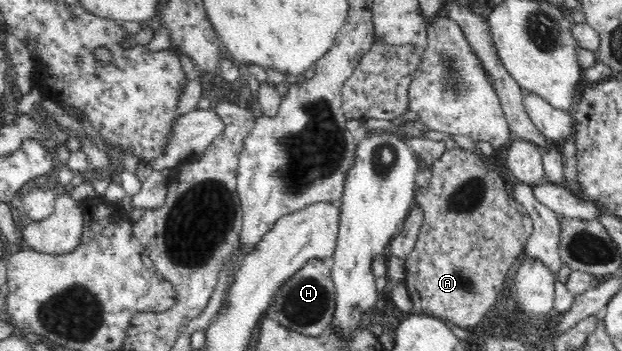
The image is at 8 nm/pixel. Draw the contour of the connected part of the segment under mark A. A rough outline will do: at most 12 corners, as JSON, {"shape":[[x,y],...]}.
{"shape":[[446,149],[415,200],[413,313],[474,330],[533,233],[477,154]]}

